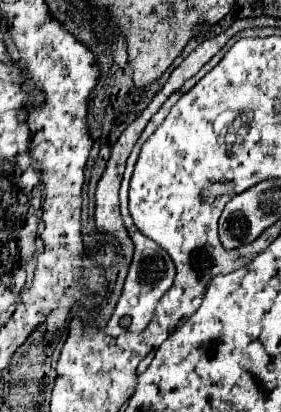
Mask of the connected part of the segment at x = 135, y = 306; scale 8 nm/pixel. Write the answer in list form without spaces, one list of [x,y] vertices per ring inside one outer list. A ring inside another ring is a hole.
[[[174,92],[174,94],[162,104],[162,108],[152,116],[152,120],[150,120],[148,126],[144,128],[140,140],[136,142],[136,146],[134,146],[134,150],[132,150],[132,154],[130,154],[130,158],[128,158],[128,164],[126,164],[126,172],[124,172],[124,180],[122,180],[122,188],[120,188],[120,210],[122,210],[124,224],[126,224],[126,228],[128,228],[128,232],[130,232],[130,238],[132,238],[136,250],[134,250],[134,260],[132,260],[132,264],[130,264],[130,272],[128,272],[128,278],[126,278],[126,284],[124,284],[124,290],[122,290],[122,296],[120,296],[116,308],[114,308],[114,314],[112,314],[110,322],[108,322],[106,328],[104,328],[110,336],[120,336],[120,334],[124,334],[124,332],[138,332],[138,330],[144,330],[144,328],[150,324],[150,320],[152,320],[152,314],[154,314],[154,308],[156,308],[158,300],[168,292],[168,288],[170,288],[172,282],[174,282],[174,262],[172,262],[172,258],[170,258],[154,240],[150,240],[148,236],[144,236],[144,234],[134,226],[134,222],[132,222],[132,218],[130,218],[130,212],[128,212],[128,182],[130,182],[130,176],[132,176],[132,170],[134,170],[134,164],[136,164],[136,158],[138,158],[138,152],[140,152],[140,146],[142,146],[144,140],[162,124],[162,120],[166,118],[168,110],[172,108],[172,104],[174,104],[178,98],[180,98],[178,92]]]

